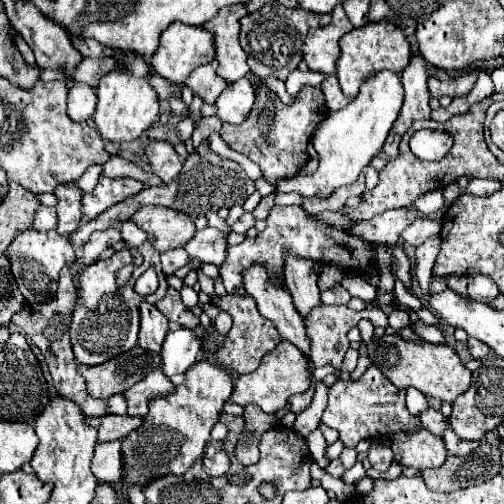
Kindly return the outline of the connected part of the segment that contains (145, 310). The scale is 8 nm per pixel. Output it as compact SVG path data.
M141 302L141 330L139 330L139 346L143 350L159 352L161 344L165 340L165 334L169 332L169 320L157 310L157 306L149 302Z

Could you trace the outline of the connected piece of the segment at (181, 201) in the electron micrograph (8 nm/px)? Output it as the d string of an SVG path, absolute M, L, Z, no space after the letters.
M205 144L197 146L193 154L189 154L189 158L185 160L183 172L171 182L171 184L159 184L159 186L145 186L139 194L111 206L109 210L105 210L101 216L85 222L81 228L77 228L73 234L69 234L69 242L73 244L73 248L79 252L81 246L85 246L85 242L89 242L89 236L97 230L105 230L115 226L117 222L123 222L125 216L133 216L135 210L147 206L147 204L159 204L159 206L171 206L175 210L181 210L189 216L199 216L201 212L217 212L219 208L231 208L235 204L243 204L247 200L247 196L251 196L255 192L255 182L245 174L245 170L227 158L217 156L215 152L211 152Z

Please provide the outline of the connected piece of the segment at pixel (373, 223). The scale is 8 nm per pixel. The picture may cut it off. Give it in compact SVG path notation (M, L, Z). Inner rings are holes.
M399 208L399 210L385 210L377 218L357 222L351 232L367 242L377 244L395 244L401 236L401 232L417 218L421 216L415 208Z

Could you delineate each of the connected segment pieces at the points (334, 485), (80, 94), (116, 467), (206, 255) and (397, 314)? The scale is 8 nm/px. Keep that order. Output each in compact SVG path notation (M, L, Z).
M311 458L310 473L313 479L320 480L321 486L327 491L333 491L340 502L357 495L355 485L343 482L340 478L334 478L322 470L314 458Z
M75 82L75 86L69 90L69 98L67 98L69 118L75 122L85 122L89 116L93 116L95 104L97 104L95 90Z
M97 442L95 456L91 460L91 472L99 482L117 484L121 482L121 444L113 442Z
M205 228L199 230L187 244L185 250L195 258L201 260L203 264L215 264L221 266L221 262L225 262L225 254L227 254L227 236L225 232L217 230L217 228Z
M395 310L388 316L389 325L397 332L404 327L410 326L411 320L408 313L400 310Z

